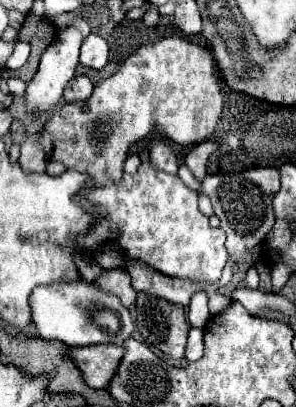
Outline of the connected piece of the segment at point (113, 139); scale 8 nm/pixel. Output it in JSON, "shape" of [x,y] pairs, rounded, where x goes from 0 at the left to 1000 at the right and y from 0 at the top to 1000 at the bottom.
{"shape":[[[584,86],[449,125],[375,189],[361,189],[321,214],[314,233],[294,248],[220,253],[206,268],[193,268],[152,297],[152,312],[132,327],[132,346],[145,356],[159,391],[206,396],[226,415],[294,425],[314,440],[307,450],[341,459],[368,445],[409,440],[436,361],[476,342],[497,342],[517,327],[517,317],[537,317],[564,342],[584,342],[611,356],[659,356],[720,332],[747,268],[753,233],[713,125]]]}

